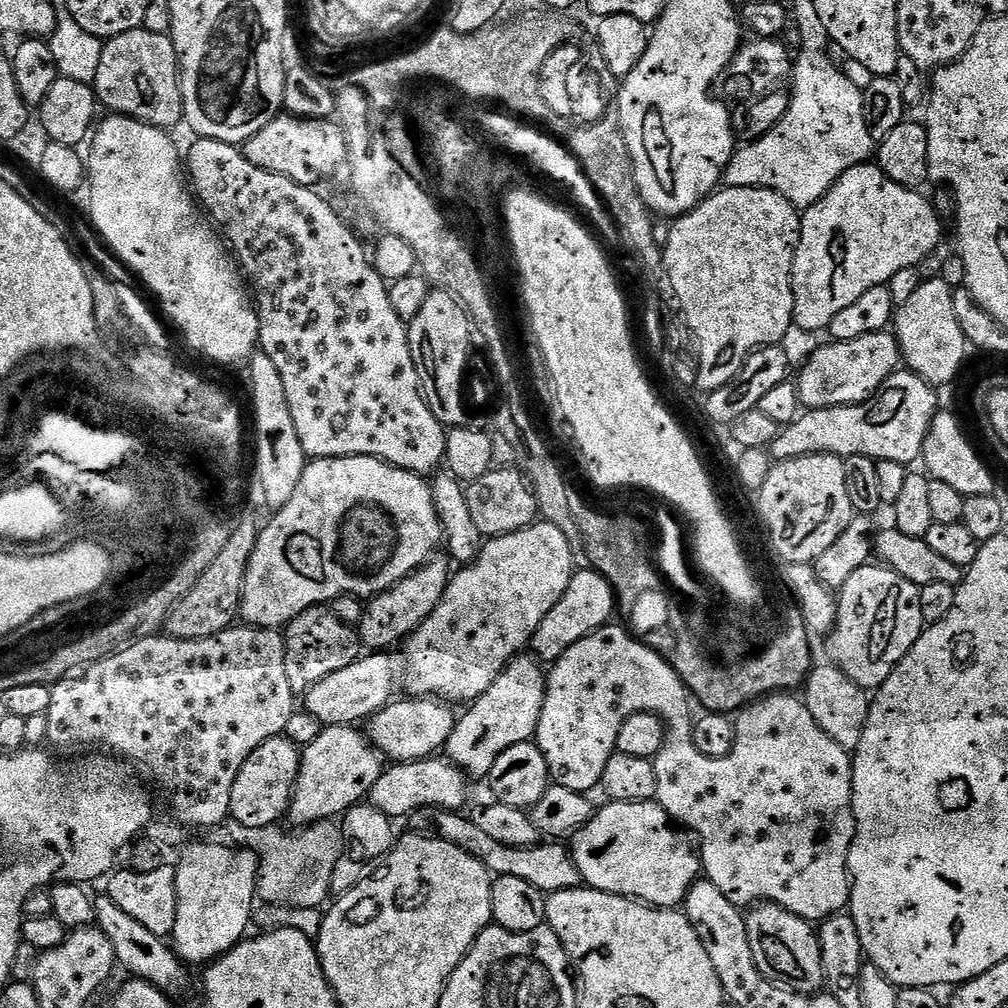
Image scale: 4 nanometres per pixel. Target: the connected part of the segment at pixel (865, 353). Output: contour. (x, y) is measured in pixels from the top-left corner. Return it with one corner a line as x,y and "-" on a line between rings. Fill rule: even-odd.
888,330
875,332
853,340
828,342
825,348
818,349
805,362
795,386
800,391
801,405
808,410
861,404
879,392
901,364
900,347
895,335

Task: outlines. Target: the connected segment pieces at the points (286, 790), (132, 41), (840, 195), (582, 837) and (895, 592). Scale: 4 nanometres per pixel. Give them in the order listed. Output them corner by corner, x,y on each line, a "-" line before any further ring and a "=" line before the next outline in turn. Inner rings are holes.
285,735
262,742
262,746
258,746
258,750
254,750
250,758
246,758
242,770
238,770
238,778
234,778
234,790
230,794
231,819
235,823
251,828
270,828
279,825
283,821
280,819
283,816
285,819
289,815
292,806
292,794
296,790
296,779
300,773
301,755
301,749
=
135,28
126,34
118,34
113,40
107,41
102,50
102,63
98,65
98,78
94,85
96,99
101,105
108,107
107,111
112,114
119,114
121,116
133,116
135,120
140,120
144,124
149,124
155,128
163,128
165,130
172,130
172,127
177,123
178,125
184,118
184,99
182,98
182,90
180,89
180,61
176,59
176,47
172,41
171,35
163,36
162,34
150,34
150,30
145,28
=
869,162
867,164
859,164
850,170
846,170
846,174
842,174
842,178
838,178
838,182
834,182
834,186
828,193
818,201
814,206
803,209
800,218
800,241
796,247
796,257
792,263
792,289
794,290
794,324
797,329
801,328
804,332
820,332
831,329
834,317
840,311
846,310
846,306
851,306
854,302
858,302
858,298
862,298
862,294
866,294
866,290
874,290
882,288
888,284
889,280
894,278
900,270
907,268
916,268
917,264
922,262
928,255
935,253
940,247
940,220
941,213
937,212
933,201
924,197
923,191
915,188
907,188
898,182
894,182
894,178
890,178
880,168
879,163
=
613,800
603,807
597,807
590,822
583,824
571,840
572,857
580,871
581,881
587,887
597,888
615,896
626,896
629,900
639,900
641,904
651,904
654,908
679,909
702,872
700,854
694,847
693,837
677,824
671,814
656,800
=
869,562
865,568
854,570
854,575
846,582
846,586
838,590
836,624
826,637
827,659
843,670
854,682
858,682
858,686
866,690
875,690
886,682
886,678
890,678
898,662
906,658
914,642
918,642
918,638
924,633
925,627
920,585
902,578
902,574
898,574
890,567

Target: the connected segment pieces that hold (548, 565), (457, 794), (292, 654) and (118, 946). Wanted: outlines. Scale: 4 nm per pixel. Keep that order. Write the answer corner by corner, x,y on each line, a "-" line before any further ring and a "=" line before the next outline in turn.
537,522
514,534
491,537
475,560
463,565
459,571
457,576
455,573
449,579
448,588
434,614
430,614
430,618
426,618
426,622
418,625
403,641
402,688
408,691
405,693
409,697
471,702
486,694
505,666
529,647
534,630
538,630
542,618
554,610
554,602
566,594
574,567
570,542
562,530
550,523
=
435,756
410,763
398,762
390,767
381,771
378,781
369,792
368,800
393,820
407,817
414,810
425,807
458,810
464,806
462,804
468,796
468,778
451,761
=
317,606
298,614
283,629
286,642
286,678
290,681
290,690
303,694
314,686
314,682
322,682
330,674
350,666
350,662
360,659
362,645
360,633
353,625
342,622
331,607
=
107,894
97,895
95,902
95,927
100,928
102,934
106,934
106,938
110,938
110,946
114,946
117,965
121,969
125,968
129,972
127,974
129,977
145,980
146,983
153,984
159,992
166,992
172,998
179,997
179,992
184,992
191,986
189,969
176,955
173,945
165,937
150,934
150,930
146,930
142,922
134,922
134,918
130,918
130,914
119,908

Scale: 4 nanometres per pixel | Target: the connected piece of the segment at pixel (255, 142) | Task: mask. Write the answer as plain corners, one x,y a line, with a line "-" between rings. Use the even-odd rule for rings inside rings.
291,114
275,116
242,145
244,157
262,170
282,174
302,186
320,186
340,167
348,164
347,138
339,123
331,119
304,119

